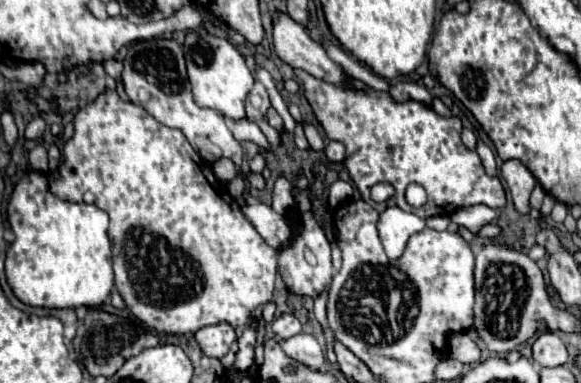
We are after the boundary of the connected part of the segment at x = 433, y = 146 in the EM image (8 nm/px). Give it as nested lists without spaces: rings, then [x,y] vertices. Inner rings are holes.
[[[295,69],[295,75],[303,83],[305,97],[327,137],[345,145],[345,167],[361,191],[363,201],[373,209],[383,211],[385,207],[397,205],[403,211],[427,219],[433,215],[451,215],[459,207],[477,203],[491,209],[505,207],[505,189],[501,181],[489,177],[479,155],[463,145],[463,125],[459,117],[441,117],[419,101],[397,103],[389,93],[375,91],[357,79],[353,79],[353,87],[337,87],[335,83],[315,79],[301,69]],[[375,183],[391,183],[395,195],[385,203],[375,203],[369,197],[369,189]],[[409,183],[419,183],[427,191],[427,203],[419,209],[405,203],[405,187]]]

